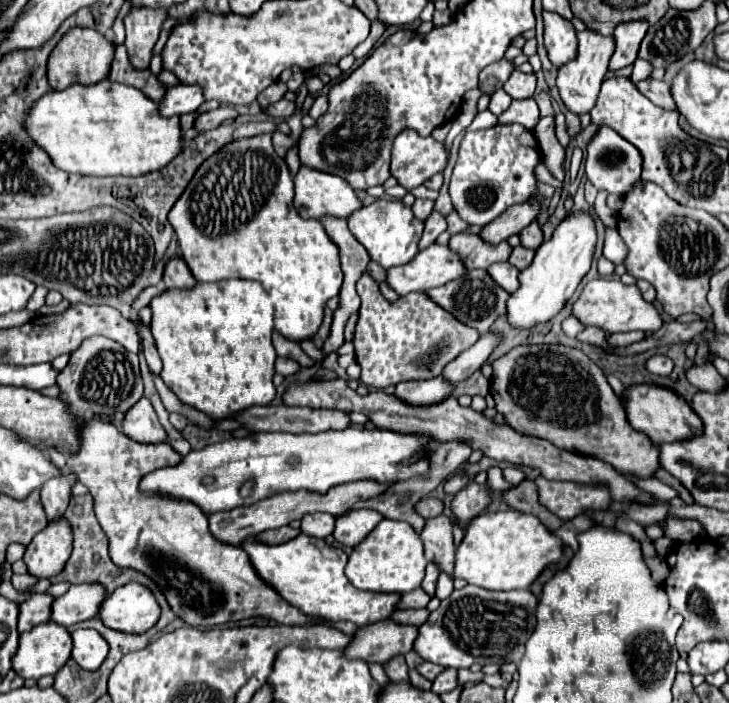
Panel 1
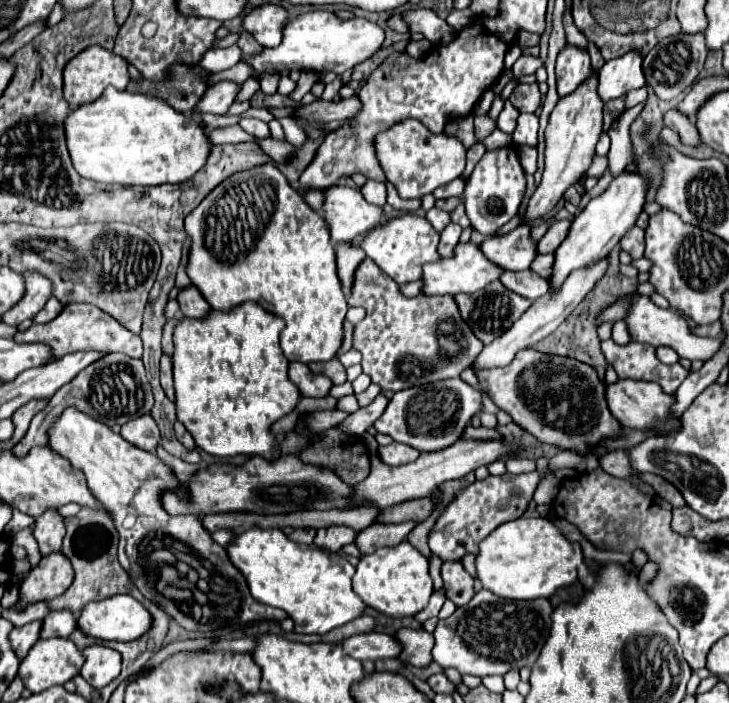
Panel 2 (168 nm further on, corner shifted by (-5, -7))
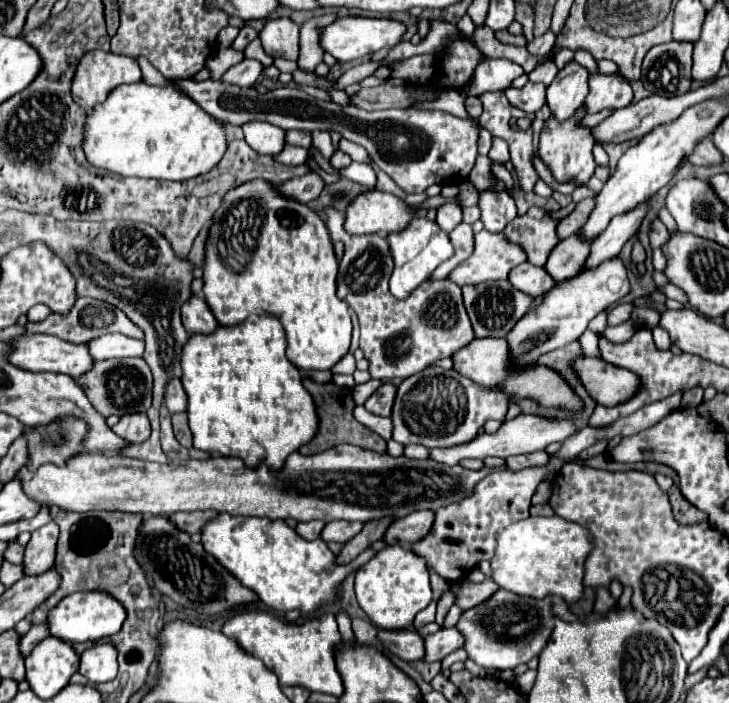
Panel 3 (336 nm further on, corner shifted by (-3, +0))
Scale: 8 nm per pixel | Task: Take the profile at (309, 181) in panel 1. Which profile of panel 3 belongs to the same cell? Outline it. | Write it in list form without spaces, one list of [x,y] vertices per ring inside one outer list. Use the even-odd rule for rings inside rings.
[[[367,190],[349,200],[345,210],[345,230],[349,234],[393,232],[409,224],[413,210],[393,194],[381,190]]]

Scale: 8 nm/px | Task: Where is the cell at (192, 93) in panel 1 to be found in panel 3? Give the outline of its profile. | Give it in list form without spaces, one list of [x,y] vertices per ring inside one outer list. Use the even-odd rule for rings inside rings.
[[[243,60],[243,62],[239,62],[237,66],[231,66],[225,72],[221,82],[235,84],[239,88],[249,88],[249,86],[255,84],[255,80],[259,78],[261,70],[263,70],[263,66],[257,60]]]

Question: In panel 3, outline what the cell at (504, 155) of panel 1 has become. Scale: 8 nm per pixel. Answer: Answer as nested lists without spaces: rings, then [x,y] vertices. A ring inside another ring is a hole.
[[[481,190],[479,202],[481,222],[489,232],[501,232],[515,216],[515,202],[507,190]]]

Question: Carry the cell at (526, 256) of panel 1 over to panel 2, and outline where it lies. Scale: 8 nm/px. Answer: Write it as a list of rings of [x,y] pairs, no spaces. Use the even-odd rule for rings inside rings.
[[[537,255],[537,259],[533,261],[531,269],[533,269],[537,275],[549,279],[549,277],[551,277],[551,269],[553,269],[553,261],[555,261],[553,255]]]

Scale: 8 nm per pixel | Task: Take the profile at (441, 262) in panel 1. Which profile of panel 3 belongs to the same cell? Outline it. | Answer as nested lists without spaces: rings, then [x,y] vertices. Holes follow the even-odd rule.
[[[481,230],[475,234],[473,254],[449,274],[449,280],[459,286],[481,284],[487,280],[505,280],[509,270],[525,260],[527,258],[521,246],[507,242],[503,234]]]

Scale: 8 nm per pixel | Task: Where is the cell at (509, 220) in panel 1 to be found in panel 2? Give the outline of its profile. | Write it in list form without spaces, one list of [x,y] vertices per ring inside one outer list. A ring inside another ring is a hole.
[[[595,73],[585,83],[581,83],[575,93],[559,99],[549,117],[549,125],[545,129],[545,169],[543,169],[543,179],[535,189],[527,207],[529,219],[549,215],[557,205],[557,201],[563,197],[563,193],[587,175],[601,133],[603,133],[603,101],[597,95],[597,73]]]

